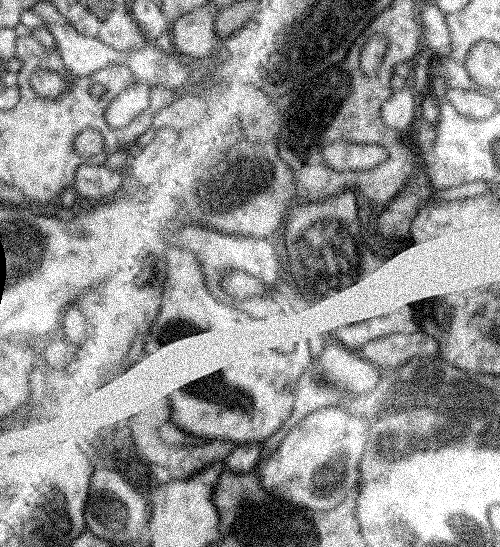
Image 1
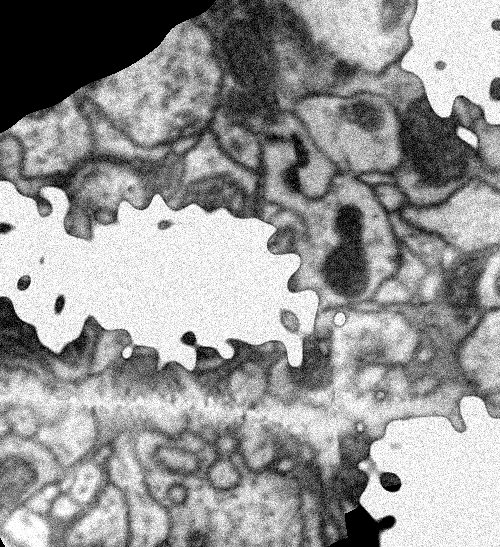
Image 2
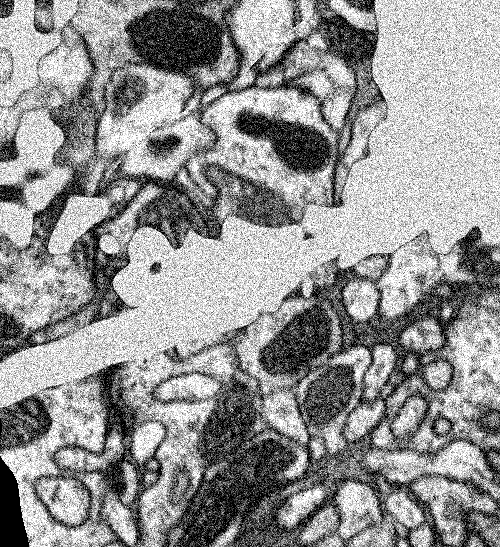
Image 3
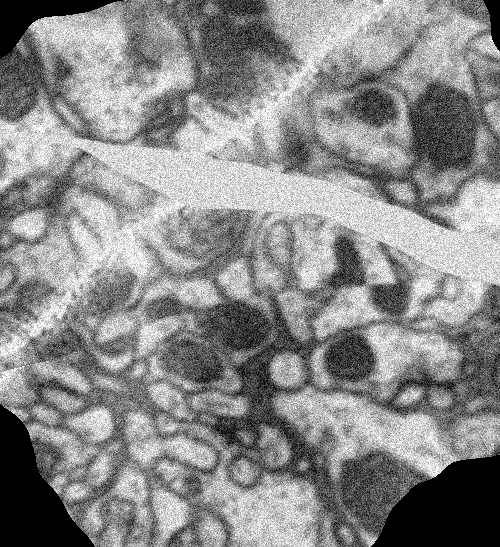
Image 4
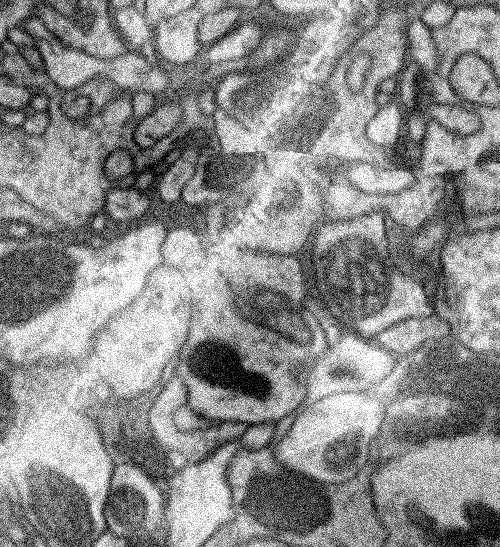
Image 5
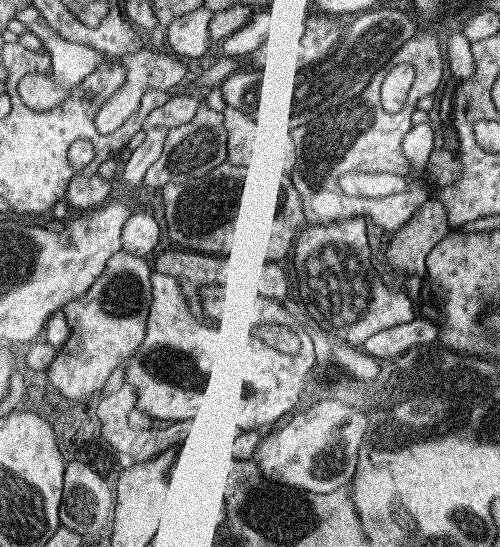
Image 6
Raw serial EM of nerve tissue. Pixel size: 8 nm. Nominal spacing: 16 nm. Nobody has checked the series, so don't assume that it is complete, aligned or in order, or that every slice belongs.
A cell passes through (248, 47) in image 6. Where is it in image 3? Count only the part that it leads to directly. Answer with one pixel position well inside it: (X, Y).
(294, 509)

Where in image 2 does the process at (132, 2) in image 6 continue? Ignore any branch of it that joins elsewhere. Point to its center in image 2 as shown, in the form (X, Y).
(89, 474)

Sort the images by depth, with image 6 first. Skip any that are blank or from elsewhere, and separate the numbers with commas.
6, 4, 1, 5, 3, 2

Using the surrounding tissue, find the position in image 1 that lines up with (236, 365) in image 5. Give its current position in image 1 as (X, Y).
(221, 378)

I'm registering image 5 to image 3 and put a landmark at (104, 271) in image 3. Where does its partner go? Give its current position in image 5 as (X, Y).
(429, 269)

